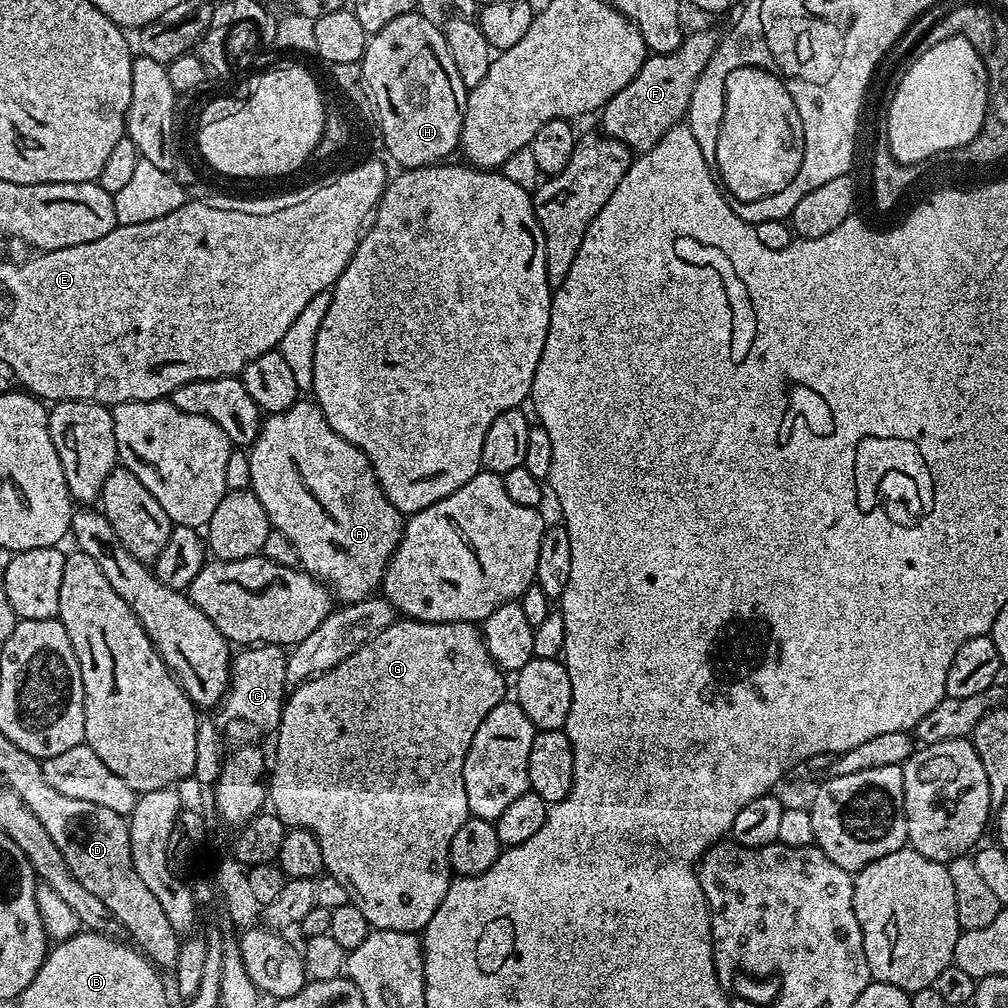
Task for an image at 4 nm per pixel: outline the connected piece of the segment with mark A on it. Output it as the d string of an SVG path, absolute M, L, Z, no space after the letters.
M297 400L286 411L271 413L263 419L258 438L246 452L250 464L250 490L258 498L258 502L262 502L262 510L266 510L269 525L275 531L286 534L286 538L290 538L290 542L293 543L296 551L299 567L315 576L323 584L328 585L337 601L353 604L373 595L383 585L384 572L392 561L392 555L396 552L396 547L400 544L400 538L404 534L405 517L397 512L395 506L390 502L390 498L386 498L386 494L374 474L370 458L366 458L366 454L362 454L362 450L358 450L358 446L346 442L346 438L342 438L342 434L334 431L326 422L325 415L322 414L315 401L303 400Z

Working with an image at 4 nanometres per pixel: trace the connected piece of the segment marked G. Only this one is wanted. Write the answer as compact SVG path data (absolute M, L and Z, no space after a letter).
M400 618L397 619L395 624L392 624L386 630L382 630L382 634L378 634L378 638L366 642L366 646L362 646L362 650L358 650L353 656L346 658L346 662L334 666L329 672L321 672L313 675L311 678L305 679L303 682L297 683L300 685L296 689L293 687L287 693L287 700L284 701L284 712L281 714L280 728L274 733L274 739L276 739L276 761L273 764L271 761L270 775L266 780L267 803L270 805L271 811L275 812L276 816L288 828L305 828L316 835L318 838L318 846L322 846L324 872L327 875L338 878L338 882L342 882L352 891L350 903L358 906L358 910L362 910L362 915L366 917L366 922L373 929L381 928L382 930L398 930L399 932L415 932L417 934L423 933L424 927L430 922L430 918L434 918L434 910L438 910L442 898L446 898L449 883L454 876L448 863L450 842L454 842L454 834L458 834L458 830L470 818L468 803L466 802L466 786L464 785L466 754L470 750L470 742L474 742L474 734L478 734L478 726L482 726L482 718L486 718L486 714L490 714L490 710L494 710L494 706L498 706L505 700L504 679L506 679L505 673L490 658L490 654L486 650L483 631L475 623L442 622L441 624L421 624L418 620Z

